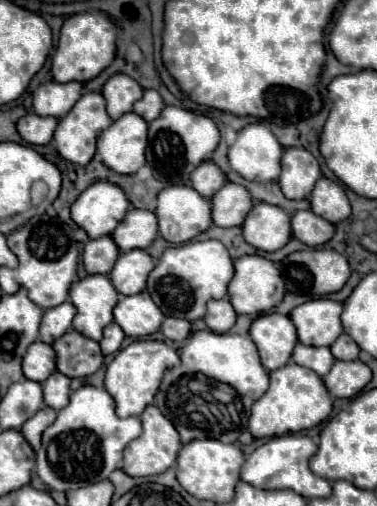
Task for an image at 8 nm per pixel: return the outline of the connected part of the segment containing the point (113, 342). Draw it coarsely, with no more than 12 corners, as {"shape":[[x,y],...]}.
{"shape":[[117,323],[105,329],[99,341],[103,355],[119,351],[123,329]]}

